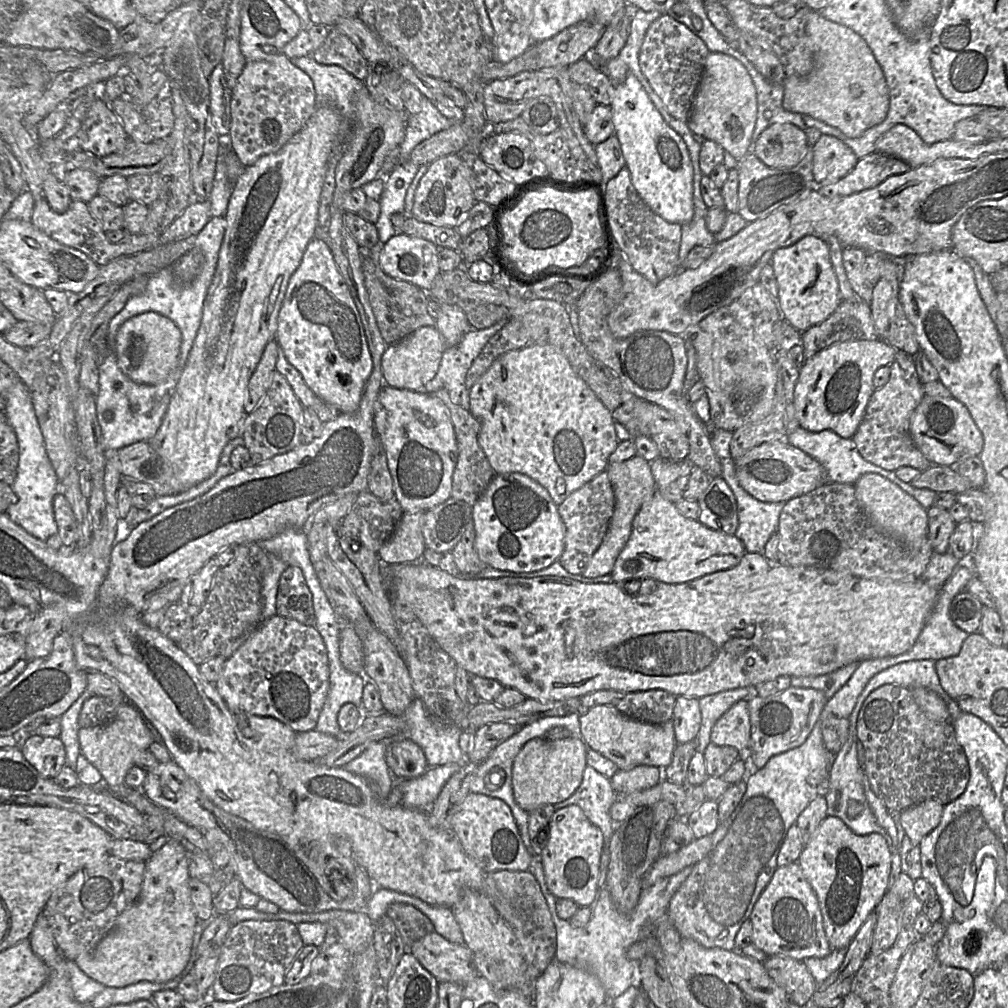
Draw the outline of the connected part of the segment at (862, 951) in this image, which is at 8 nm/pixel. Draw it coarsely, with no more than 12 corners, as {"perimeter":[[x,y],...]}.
{"perimeter":[[874,910],[847,947],[842,964],[818,990],[853,977],[870,953]]}

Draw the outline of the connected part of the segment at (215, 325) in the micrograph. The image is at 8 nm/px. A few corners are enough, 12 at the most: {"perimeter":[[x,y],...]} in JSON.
{"perimeter":[[340,114],[233,185],[202,321],[147,441],[186,491],[243,434],[315,237]]}

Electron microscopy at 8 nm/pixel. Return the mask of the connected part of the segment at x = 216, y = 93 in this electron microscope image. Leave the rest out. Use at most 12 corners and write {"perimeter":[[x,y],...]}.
{"perimeter":[[220,62],[210,79],[213,125],[220,137],[231,128],[233,90]]}

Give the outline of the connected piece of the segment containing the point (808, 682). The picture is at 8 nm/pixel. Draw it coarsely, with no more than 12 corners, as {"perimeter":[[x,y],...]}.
{"perimeter":[[860,662],[818,676],[792,676],[790,686],[814,688],[830,699]]}

